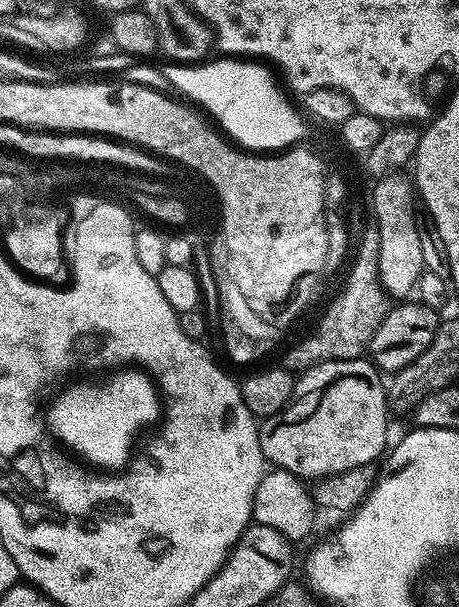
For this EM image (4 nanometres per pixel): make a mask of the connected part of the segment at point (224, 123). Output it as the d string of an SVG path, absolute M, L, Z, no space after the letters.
M246 58L222 59L226 60L211 59L209 62L194 62L189 66L170 62L162 76L175 88L175 93L183 92L178 94L199 109L207 108L214 115L213 123L243 149L258 154L274 154L289 149L306 136L306 128L302 125L303 113L298 113L290 105L289 98L282 93L283 85L274 81L273 74L269 72L271 69L265 63L251 62Z

